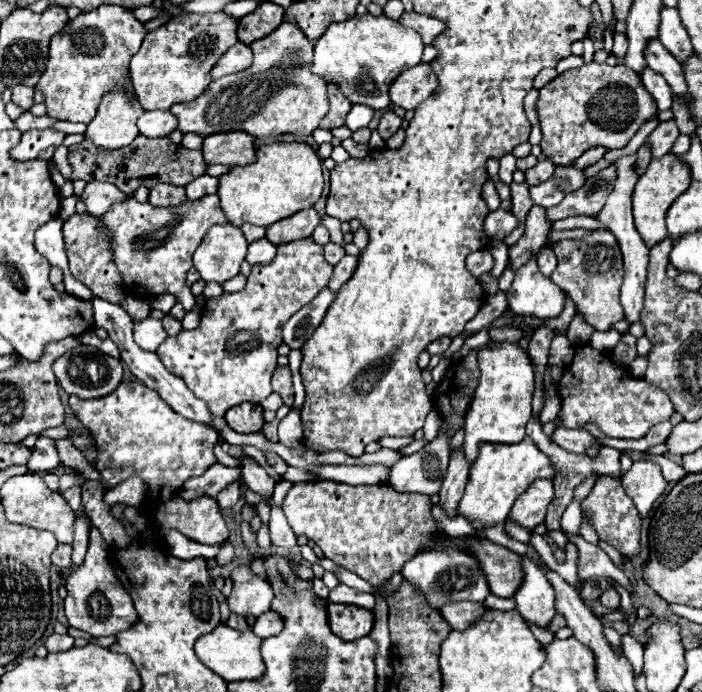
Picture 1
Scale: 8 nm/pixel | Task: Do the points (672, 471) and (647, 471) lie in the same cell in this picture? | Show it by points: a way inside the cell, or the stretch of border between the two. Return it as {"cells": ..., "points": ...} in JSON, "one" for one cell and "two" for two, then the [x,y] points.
{"cells":"two","points":[[648,457],[649,460],[652,460],[652,463],[655,463],[656,465],[658,465],[658,467],[660,467],[664,479],[668,482]]}

